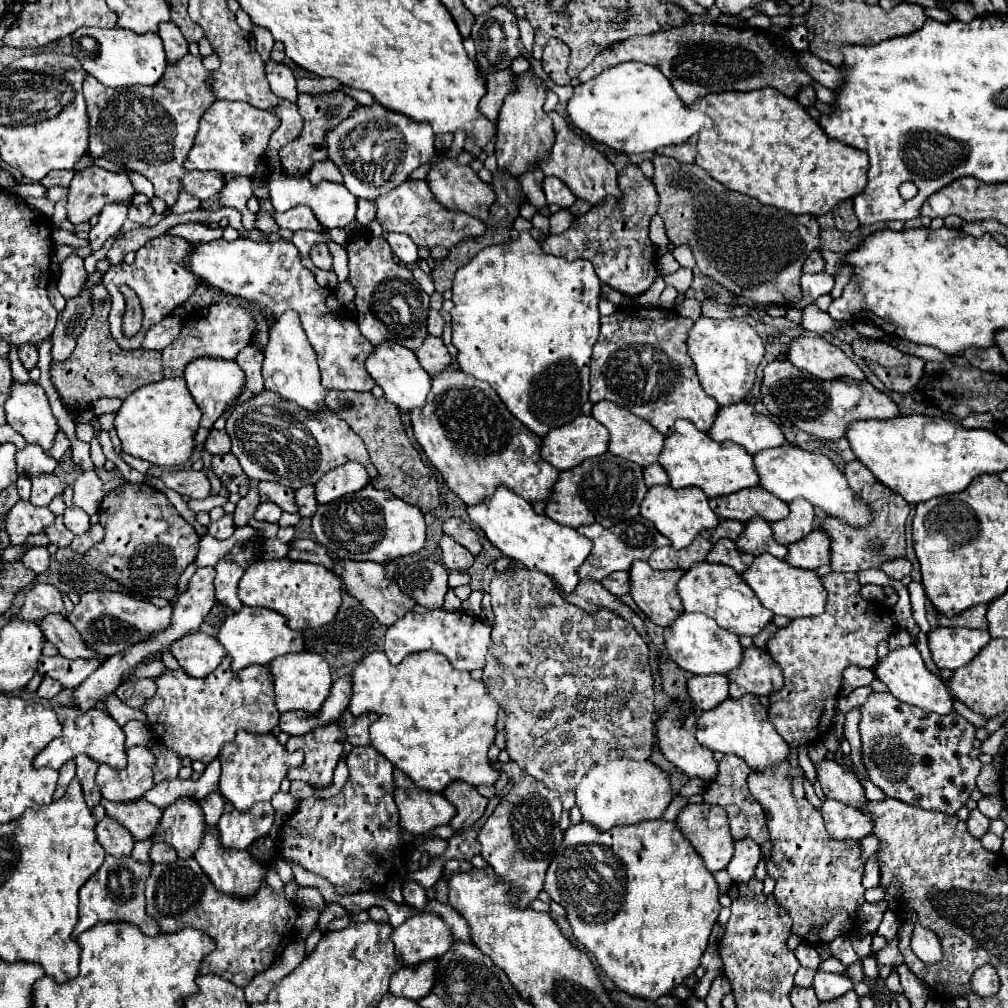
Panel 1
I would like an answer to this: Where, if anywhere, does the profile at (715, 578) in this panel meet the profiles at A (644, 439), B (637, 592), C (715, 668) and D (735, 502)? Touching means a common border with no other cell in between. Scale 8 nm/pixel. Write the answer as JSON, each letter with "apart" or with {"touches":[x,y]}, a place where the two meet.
{"A":"apart","B":{"touches":[678,592]},"C":{"touches":[715,621]},"D":"apart"}

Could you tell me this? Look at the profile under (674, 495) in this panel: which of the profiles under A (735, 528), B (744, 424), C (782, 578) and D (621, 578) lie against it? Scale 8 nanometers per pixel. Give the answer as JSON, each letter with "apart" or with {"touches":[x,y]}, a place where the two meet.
{"A":{"touches":[711,528]},"B":"apart","C":"apart","D":"apart"}

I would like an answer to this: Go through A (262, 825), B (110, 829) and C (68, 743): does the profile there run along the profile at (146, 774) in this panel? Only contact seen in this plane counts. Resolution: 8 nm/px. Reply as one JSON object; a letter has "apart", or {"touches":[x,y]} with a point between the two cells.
{"A":"apart","B":"apart","C":{"touches":[115,768]}}

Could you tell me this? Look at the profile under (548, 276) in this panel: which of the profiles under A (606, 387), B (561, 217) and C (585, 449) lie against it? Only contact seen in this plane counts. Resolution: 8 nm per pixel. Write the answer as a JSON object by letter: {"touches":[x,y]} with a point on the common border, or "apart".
{"A":{"touches":[591,357]},"B":"apart","C":{"touches":[561,426]}}

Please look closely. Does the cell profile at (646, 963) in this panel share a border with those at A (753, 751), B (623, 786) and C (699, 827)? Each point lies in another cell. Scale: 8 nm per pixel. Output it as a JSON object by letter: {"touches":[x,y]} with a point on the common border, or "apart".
{"A":"apart","B":{"touches":[620,825]},"C":{"touches":[693,847]}}

